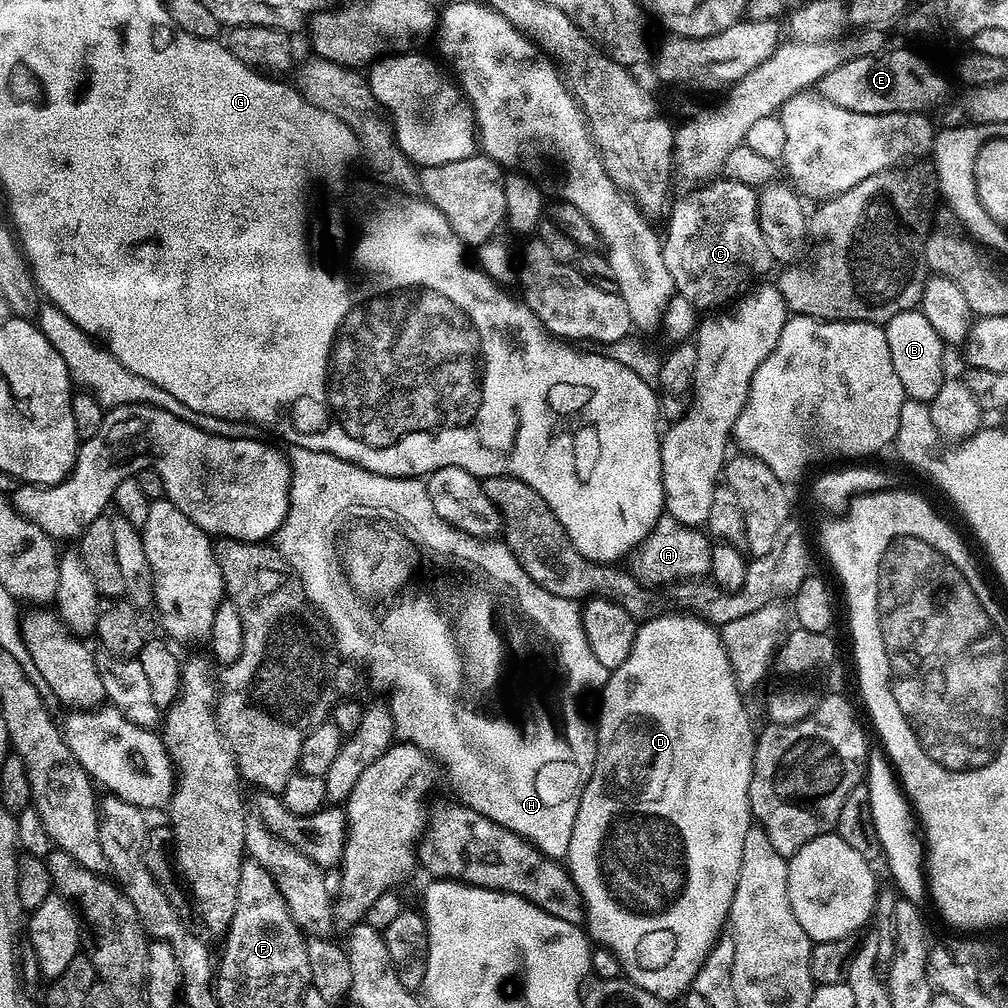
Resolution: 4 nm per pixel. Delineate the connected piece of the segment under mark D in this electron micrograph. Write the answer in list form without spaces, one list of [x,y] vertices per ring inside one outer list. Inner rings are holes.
[[[661,614],[655,616],[653,620],[643,621],[636,629],[636,637],[634,638],[634,646],[630,646],[630,655],[626,657],[626,662],[622,662],[622,666],[611,669],[607,684],[602,689],[604,697],[600,700],[600,725],[595,725],[596,732],[596,761],[592,767],[592,776],[588,779],[588,784],[584,787],[584,793],[580,799],[578,806],[578,818],[574,818],[574,834],[570,834],[570,850],[566,857],[566,867],[568,873],[572,875],[574,886],[578,886],[578,890],[582,894],[582,902],[584,903],[584,924],[586,931],[593,941],[601,948],[607,948],[609,952],[614,954],[614,958],[618,958],[621,973],[627,979],[631,980],[642,990],[646,990],[650,994],[654,994],[660,1000],[669,1002],[679,1001],[693,987],[696,975],[700,969],[701,962],[706,954],[712,948],[714,941],[722,935],[720,928],[729,923],[728,911],[732,905],[734,898],[734,886],[738,878],[738,870],[742,866],[742,842],[746,842],[746,834],[750,827],[750,813],[748,810],[748,787],[750,786],[750,778],[752,777],[752,763],[754,762],[754,750],[756,749],[757,733],[752,732],[752,720],[744,713],[744,700],[740,697],[740,688],[736,685],[738,681],[737,673],[732,670],[732,663],[726,654],[724,644],[720,640],[719,631],[713,625],[707,624],[705,620],[700,619],[695,614]]]

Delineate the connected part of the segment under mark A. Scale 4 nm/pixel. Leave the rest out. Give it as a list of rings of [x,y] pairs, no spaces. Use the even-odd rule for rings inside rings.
[[[664,514],[652,527],[652,533],[631,553],[632,565],[630,568],[644,582],[695,580],[709,575],[711,553],[712,544],[703,531],[680,524],[672,516]]]

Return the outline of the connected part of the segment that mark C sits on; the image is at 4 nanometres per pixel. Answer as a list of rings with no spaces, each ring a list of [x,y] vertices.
[[[717,178],[688,191],[692,192],[686,193],[676,204],[676,232],[663,233],[662,258],[666,262],[666,270],[670,270],[670,278],[674,278],[675,295],[686,298],[696,310],[716,310],[735,301],[749,285],[764,278],[759,276],[771,270],[773,249],[762,234],[756,205],[758,192],[753,185],[731,178]]]

